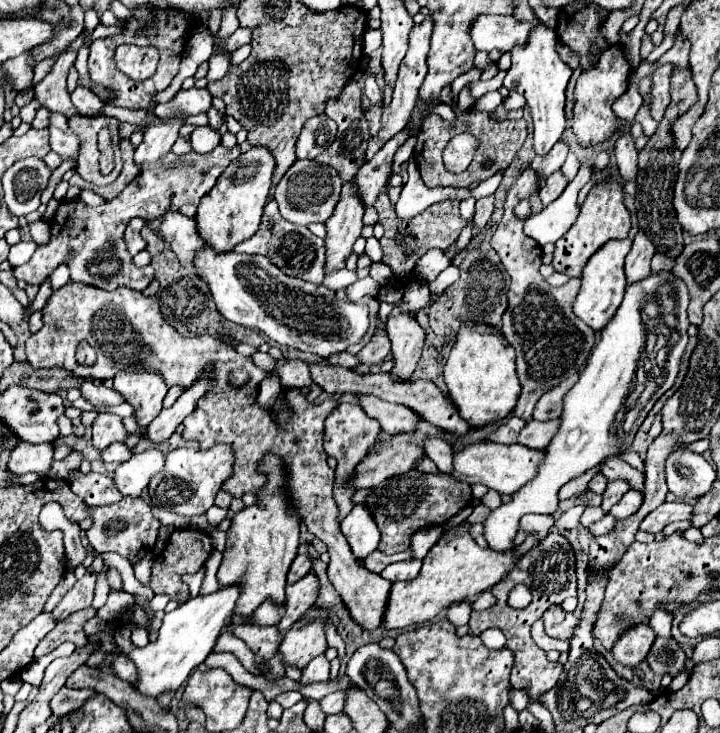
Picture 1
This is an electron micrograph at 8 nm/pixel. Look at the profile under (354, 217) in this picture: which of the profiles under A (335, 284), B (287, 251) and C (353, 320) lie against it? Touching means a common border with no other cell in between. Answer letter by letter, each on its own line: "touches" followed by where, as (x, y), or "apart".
A: touches (336, 269)
B: touches (324, 255)
C: apart

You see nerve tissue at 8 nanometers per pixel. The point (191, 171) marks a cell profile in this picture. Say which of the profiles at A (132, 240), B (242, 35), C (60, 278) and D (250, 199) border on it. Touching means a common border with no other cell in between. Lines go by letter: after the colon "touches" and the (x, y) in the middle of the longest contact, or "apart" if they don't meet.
A: touches (124, 231)
B: apart
C: touches (67, 267)
D: touches (214, 185)

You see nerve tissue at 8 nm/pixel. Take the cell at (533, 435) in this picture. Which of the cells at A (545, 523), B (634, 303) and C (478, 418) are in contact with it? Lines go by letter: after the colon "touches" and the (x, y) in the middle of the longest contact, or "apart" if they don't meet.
A: apart
B: touches (554, 433)
C: apart

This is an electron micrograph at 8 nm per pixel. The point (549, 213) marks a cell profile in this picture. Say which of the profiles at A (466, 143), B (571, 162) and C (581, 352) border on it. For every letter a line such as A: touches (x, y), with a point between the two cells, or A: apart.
A: apart
B: touches (576, 173)
C: touches (529, 234)

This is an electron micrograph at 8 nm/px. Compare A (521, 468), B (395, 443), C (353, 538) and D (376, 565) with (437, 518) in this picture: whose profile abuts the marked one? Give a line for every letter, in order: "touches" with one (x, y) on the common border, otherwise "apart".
A: touches (459, 479)
B: touches (393, 476)
C: touches (374, 522)
D: touches (392, 553)

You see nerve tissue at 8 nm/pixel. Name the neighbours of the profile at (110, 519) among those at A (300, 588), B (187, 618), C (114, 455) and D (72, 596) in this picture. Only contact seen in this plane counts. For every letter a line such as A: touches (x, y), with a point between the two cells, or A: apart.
A: apart
B: apart
C: apart
D: apart

